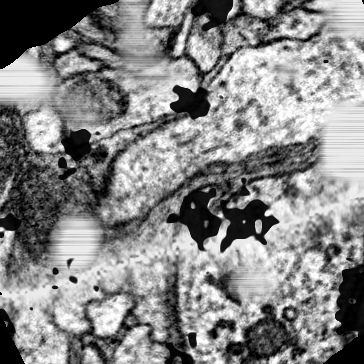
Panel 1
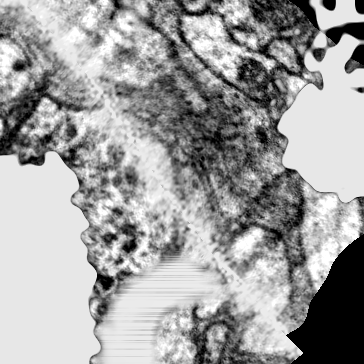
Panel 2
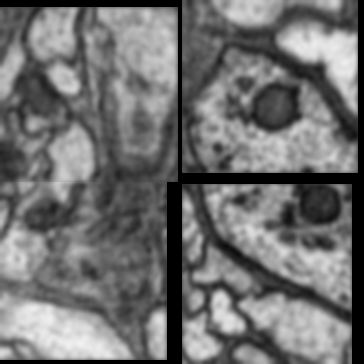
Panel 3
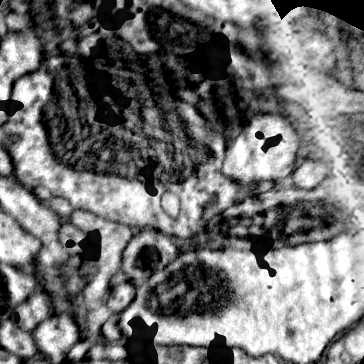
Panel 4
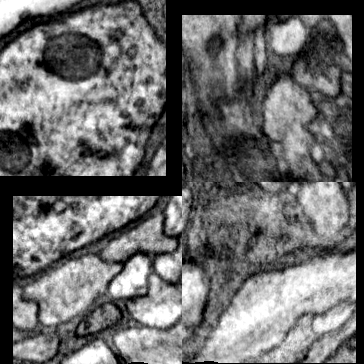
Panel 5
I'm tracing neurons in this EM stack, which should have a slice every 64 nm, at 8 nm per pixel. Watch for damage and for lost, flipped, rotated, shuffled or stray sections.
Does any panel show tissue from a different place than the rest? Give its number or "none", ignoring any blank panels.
4

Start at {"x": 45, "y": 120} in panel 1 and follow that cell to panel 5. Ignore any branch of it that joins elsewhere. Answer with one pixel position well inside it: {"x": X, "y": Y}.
{"x": 324, "y": 201}

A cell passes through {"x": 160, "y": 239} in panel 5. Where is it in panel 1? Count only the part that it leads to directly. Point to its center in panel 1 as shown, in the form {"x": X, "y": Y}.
{"x": 147, "y": 283}

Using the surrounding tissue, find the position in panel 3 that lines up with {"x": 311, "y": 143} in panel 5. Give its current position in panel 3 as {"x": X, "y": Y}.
{"x": 48, "y": 181}

